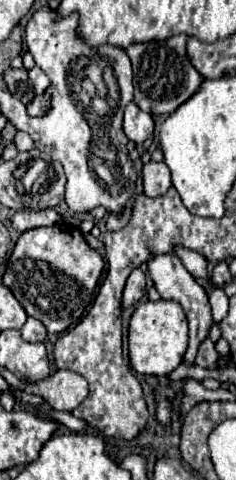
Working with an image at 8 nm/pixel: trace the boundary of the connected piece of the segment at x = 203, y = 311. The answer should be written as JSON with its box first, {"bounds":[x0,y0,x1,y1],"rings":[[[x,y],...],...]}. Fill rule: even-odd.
{"bounds":[148,255,212,365],"rings":[[[156,255],[150,263],[148,263],[148,271],[150,271],[150,277],[154,281],[154,287],[156,291],[160,293],[162,299],[170,299],[170,301],[178,301],[188,317],[188,323],[190,323],[190,343],[188,343],[188,351],[184,355],[184,363],[186,365],[194,365],[194,359],[196,359],[196,353],[198,353],[198,347],[200,343],[208,337],[208,331],[212,327],[212,311],[210,311],[210,303],[208,303],[208,295],[206,291],[202,289],[202,285],[196,283],[196,279],[186,271],[186,267],[182,265],[182,261],[176,257],[176,255]]]}

